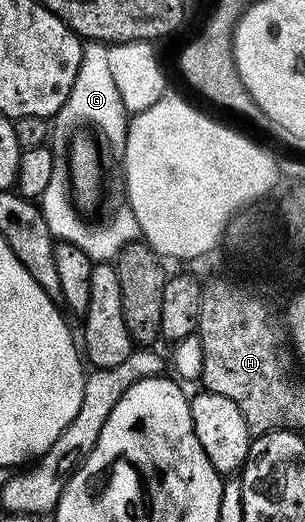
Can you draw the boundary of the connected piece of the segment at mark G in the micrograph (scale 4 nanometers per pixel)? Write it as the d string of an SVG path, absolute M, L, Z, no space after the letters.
M95 40L84 42L81 65L78 66L77 78L73 83L73 89L70 90L70 97L51 121L49 145L54 153L52 179L39 204L51 235L58 242L75 245L94 263L114 260L125 245L138 242L142 234L139 223L130 211L117 216L114 221L105 223L91 223L81 219L73 207L73 192L70 188L70 143L79 127L93 127L99 131L109 148L115 150L115 153L122 152L126 147L130 118L125 103L121 100L121 93L114 84L108 46Z

